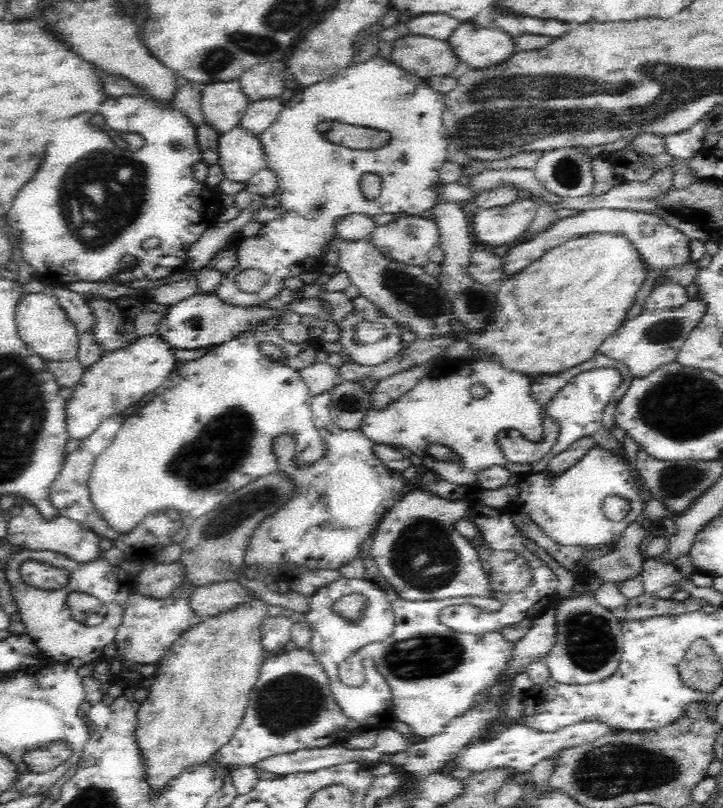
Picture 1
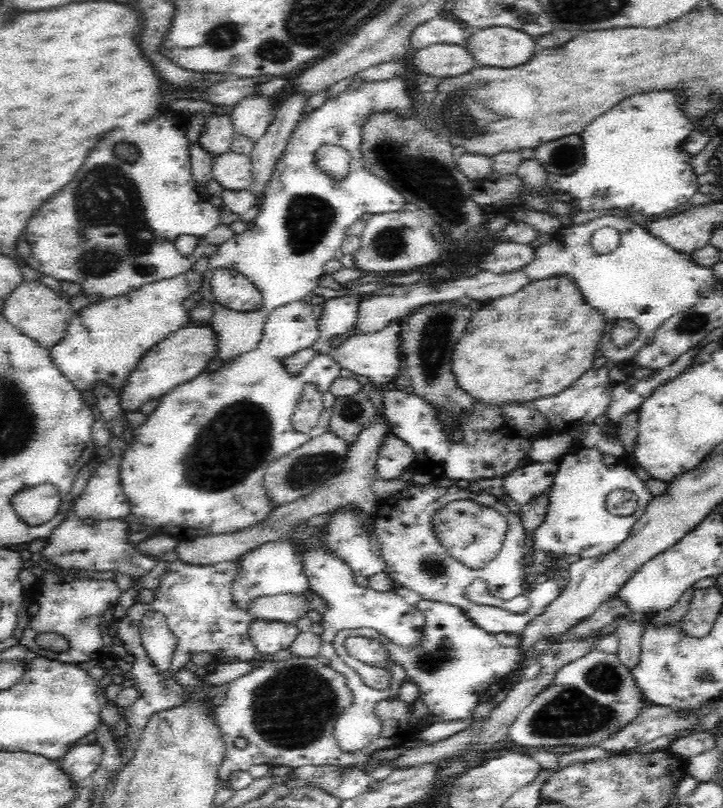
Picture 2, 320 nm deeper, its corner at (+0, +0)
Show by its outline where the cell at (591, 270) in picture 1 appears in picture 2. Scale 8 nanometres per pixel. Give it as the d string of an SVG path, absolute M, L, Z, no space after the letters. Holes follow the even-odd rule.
M560 273L533 280L516 292L484 302L480 310L472 312L464 336L453 352L452 370L460 388L475 399L496 404L512 400L532 402L568 388L592 368L594 354L607 329L609 324L602 311L587 303L570 275Z

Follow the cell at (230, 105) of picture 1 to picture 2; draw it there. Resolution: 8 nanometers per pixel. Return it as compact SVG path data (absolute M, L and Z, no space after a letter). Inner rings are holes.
M210 114L199 136L199 142L206 151L216 156L232 148L237 131L230 114Z

